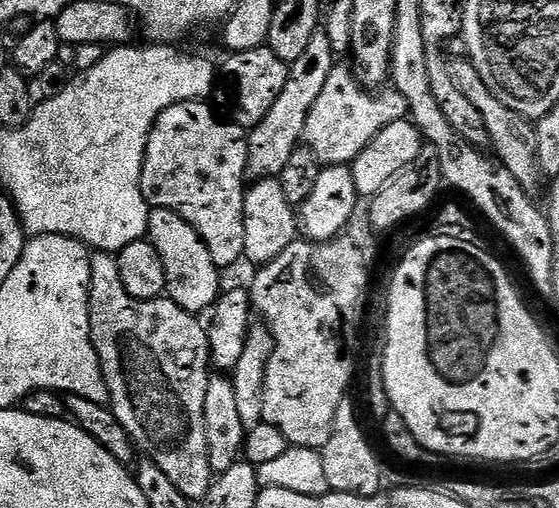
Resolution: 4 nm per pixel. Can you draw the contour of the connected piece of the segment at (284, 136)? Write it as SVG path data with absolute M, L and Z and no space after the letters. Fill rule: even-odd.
M323 30L313 33L301 57L289 65L285 89L281 89L281 97L273 101L273 109L265 113L265 121L250 128L247 136L247 173L252 180L278 177L281 169L289 161L295 147L300 146L305 117L309 117L309 109L313 109L313 101L321 94L321 88L329 78L329 73L337 66L337 56L333 45L329 45L329 37Z

